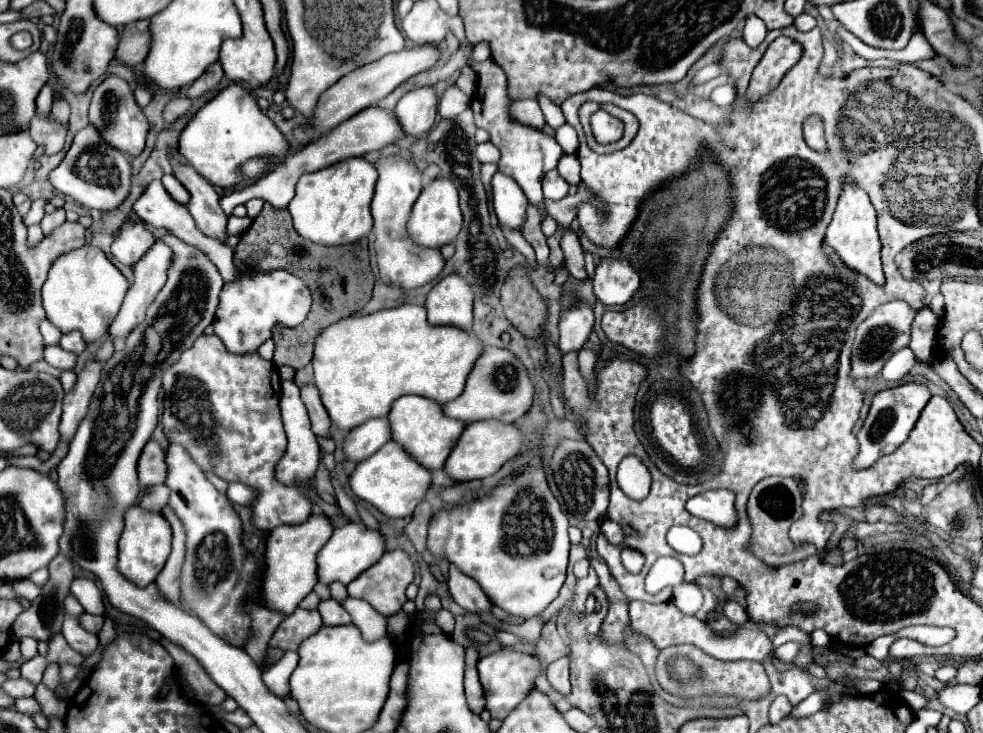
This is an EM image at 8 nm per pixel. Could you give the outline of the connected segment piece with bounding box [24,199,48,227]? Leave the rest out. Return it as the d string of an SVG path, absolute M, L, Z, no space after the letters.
M38 199L38 201L34 201L34 203L32 203L30 211L28 211L28 213L26 213L26 217L24 217L24 225L26 225L26 227L36 225L36 223L40 223L40 221L42 221L42 217L44 217L44 203L48 203L48 201Z

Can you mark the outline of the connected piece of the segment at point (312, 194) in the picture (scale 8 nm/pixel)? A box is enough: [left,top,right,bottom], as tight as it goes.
[288,157,378,245]

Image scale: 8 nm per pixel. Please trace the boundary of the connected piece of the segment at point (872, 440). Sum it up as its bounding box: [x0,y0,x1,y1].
[854,381,932,469]

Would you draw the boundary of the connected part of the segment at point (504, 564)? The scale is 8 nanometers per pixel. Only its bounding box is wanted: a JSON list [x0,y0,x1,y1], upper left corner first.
[428,451,570,621]

